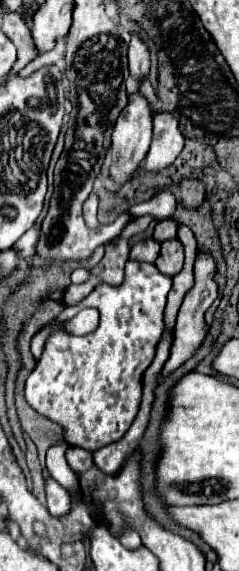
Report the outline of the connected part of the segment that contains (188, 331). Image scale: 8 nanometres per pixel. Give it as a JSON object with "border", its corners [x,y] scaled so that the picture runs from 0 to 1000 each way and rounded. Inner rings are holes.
{"border":[[[845,440],[828,443],[820,450],[820,461],[812,461],[812,485],[820,485],[820,496],[812,503],[787,510],[787,517],[770,520],[770,531],[745,545],[745,559],[736,559],[736,583],[728,583],[728,597],[720,597],[720,615],[711,615],[711,625],[678,646],[678,657],[703,660],[711,653],[728,653],[753,639],[770,639],[845,604],[845,597],[862,594],[870,587],[870,573],[854,566],[854,548],[862,541],[904,527],[912,520],[912,496],[895,496],[895,482],[904,482],[904,454]]]}

